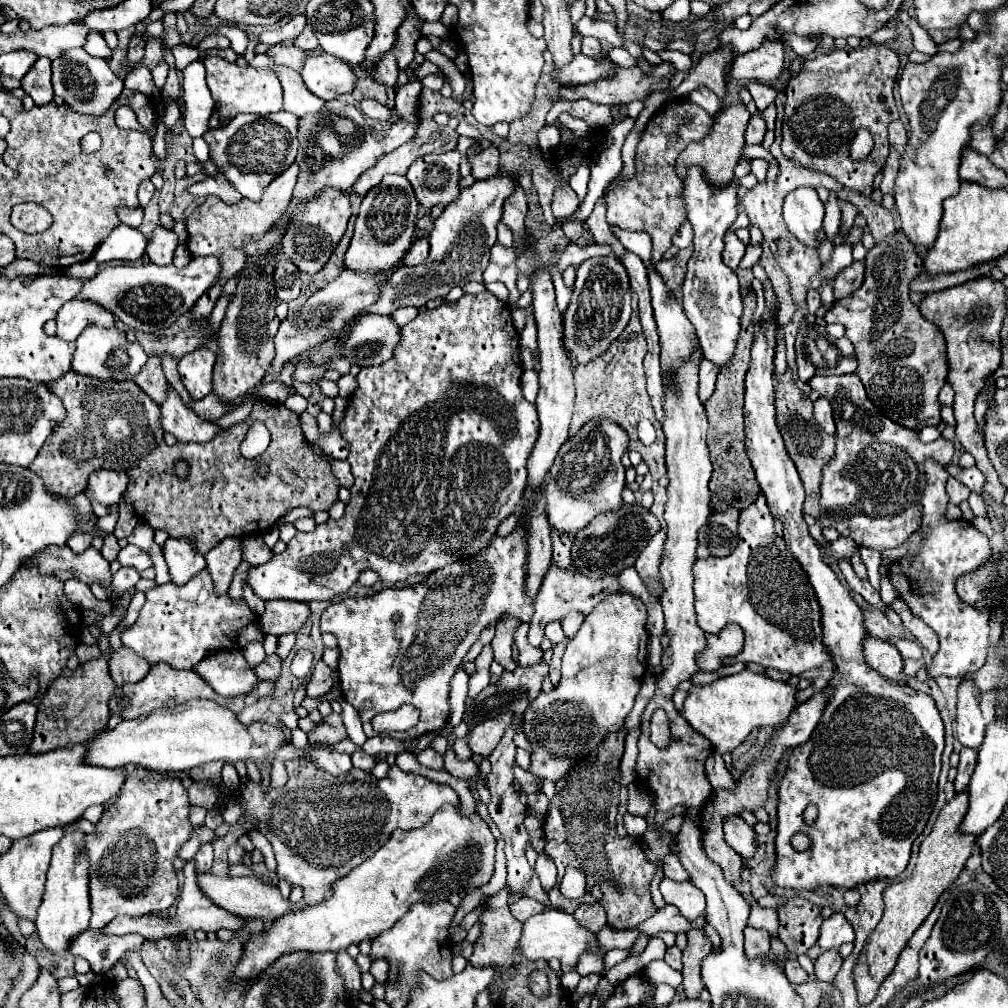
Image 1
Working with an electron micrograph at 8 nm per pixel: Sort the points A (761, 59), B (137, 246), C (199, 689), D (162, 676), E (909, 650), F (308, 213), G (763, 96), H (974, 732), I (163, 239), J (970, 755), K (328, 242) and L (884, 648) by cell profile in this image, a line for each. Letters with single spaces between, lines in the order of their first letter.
A
B
C D
E
F K
G
H
I
J
L

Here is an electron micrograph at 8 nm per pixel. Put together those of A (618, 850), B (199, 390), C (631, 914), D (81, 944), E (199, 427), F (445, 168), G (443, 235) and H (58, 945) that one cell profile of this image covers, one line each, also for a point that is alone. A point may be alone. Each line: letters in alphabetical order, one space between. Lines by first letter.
A C
B
D
E
F
G
H

